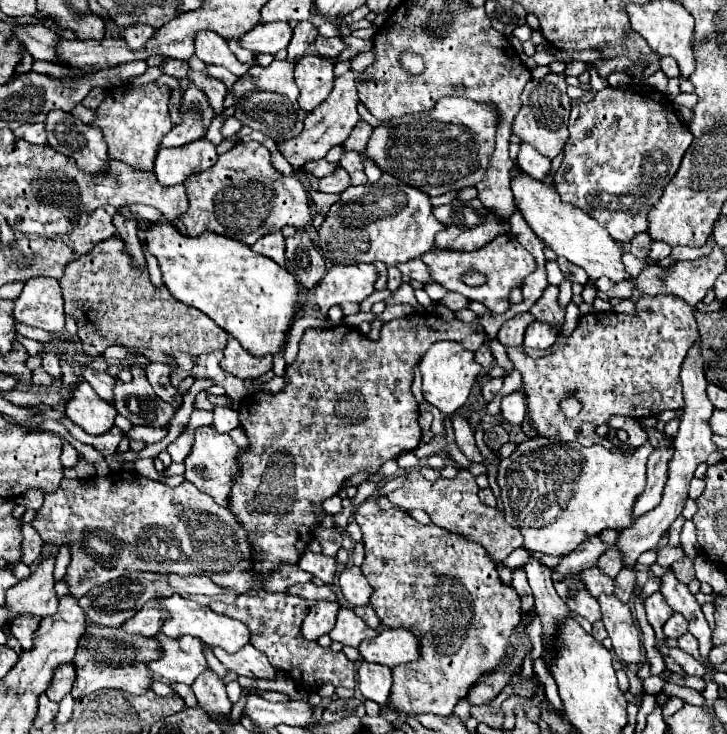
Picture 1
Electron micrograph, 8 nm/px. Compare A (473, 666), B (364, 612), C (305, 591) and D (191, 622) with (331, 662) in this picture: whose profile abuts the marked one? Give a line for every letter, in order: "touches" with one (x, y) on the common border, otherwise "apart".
A: apart
B: apart
C: touches (298, 595)
D: touches (234, 619)

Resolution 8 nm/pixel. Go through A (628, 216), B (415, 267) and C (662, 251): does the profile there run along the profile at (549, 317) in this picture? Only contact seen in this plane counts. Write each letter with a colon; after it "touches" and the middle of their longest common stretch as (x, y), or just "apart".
A: apart
B: apart
C: apart

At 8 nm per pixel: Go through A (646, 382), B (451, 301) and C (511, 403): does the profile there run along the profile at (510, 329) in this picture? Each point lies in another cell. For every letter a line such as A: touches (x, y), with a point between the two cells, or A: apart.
A: touches (514, 345)
B: apart
C: apart

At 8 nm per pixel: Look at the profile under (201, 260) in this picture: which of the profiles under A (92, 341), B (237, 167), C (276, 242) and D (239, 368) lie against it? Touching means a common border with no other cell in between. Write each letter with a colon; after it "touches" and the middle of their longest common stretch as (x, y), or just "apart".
A: touches (196, 309)
B: touches (222, 235)
C: touches (266, 257)
D: touches (247, 349)

